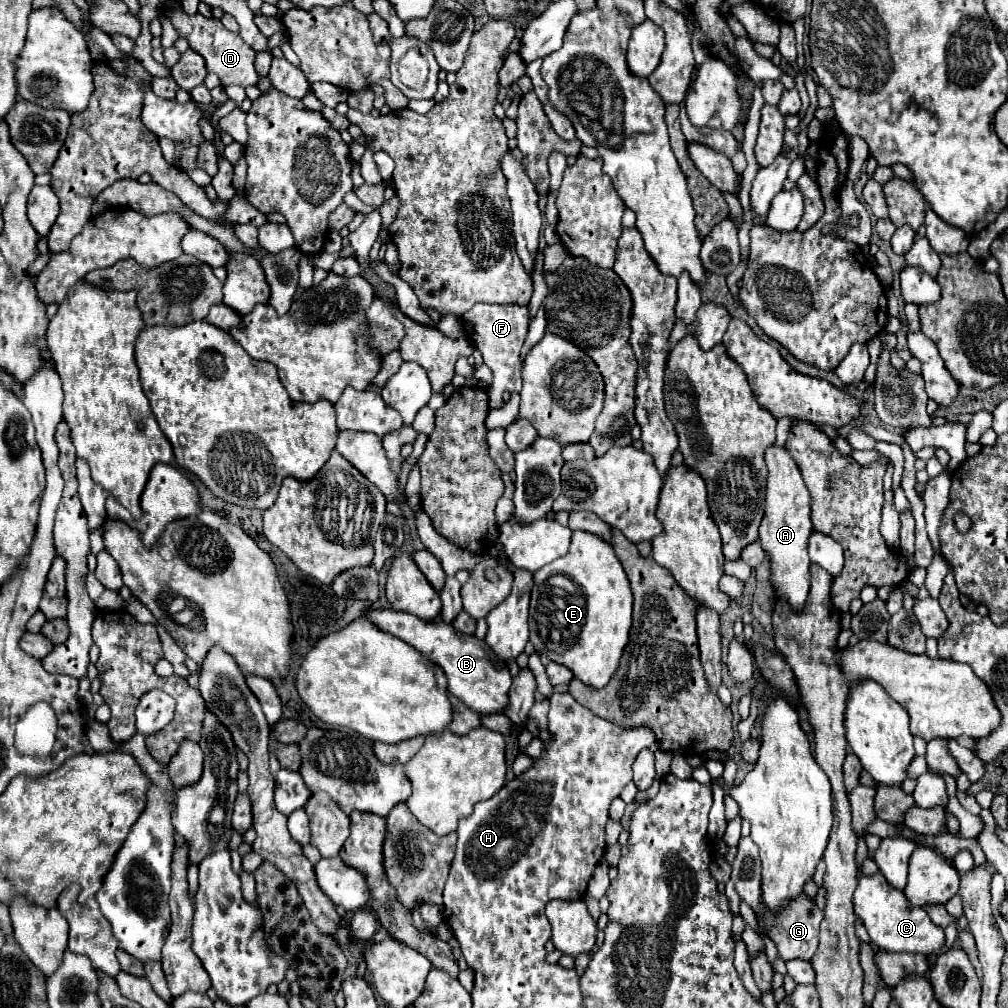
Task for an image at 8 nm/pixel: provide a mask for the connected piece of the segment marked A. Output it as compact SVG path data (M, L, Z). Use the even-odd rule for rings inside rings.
M773 445L765 451L765 461L769 469L767 477L767 497L765 497L765 515L759 525L759 543L771 559L771 585L777 597L785 597L791 609L799 611L809 593L809 555L807 541L813 533L809 519L809 491L803 483L801 471L791 455Z

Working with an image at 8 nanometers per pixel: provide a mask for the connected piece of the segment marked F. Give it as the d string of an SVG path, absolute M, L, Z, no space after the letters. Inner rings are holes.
M475 305L463 315L463 331L465 337L475 345L475 349L483 355L485 365L493 371L493 383L489 387L489 407L499 409L503 403L503 393L521 391L521 345L525 341L529 327L527 307L519 305Z

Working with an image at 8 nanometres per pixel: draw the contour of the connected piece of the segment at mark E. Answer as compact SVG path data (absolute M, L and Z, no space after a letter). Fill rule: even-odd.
M573 531L569 553L559 557L557 561L549 563L535 571L535 585L531 591L531 607L529 607L529 631L535 651L547 655L551 661L561 663L573 671L577 679L591 687L605 687L615 673L621 653L629 639L631 629L631 607L633 607L633 593L627 583L627 575L623 565L619 563L611 543L603 541L603 537L591 535L587 531ZM565 575L577 585L577 593L567 593L563 587L551 585L551 577Z

